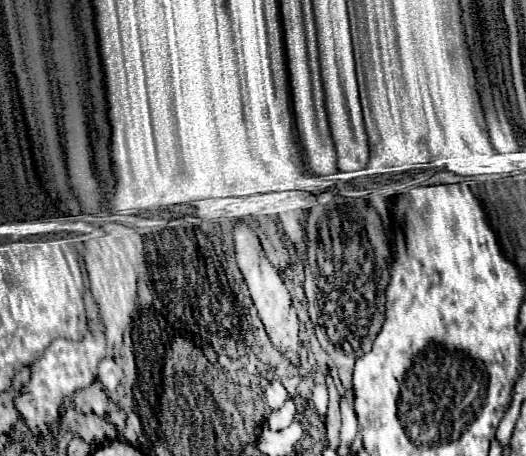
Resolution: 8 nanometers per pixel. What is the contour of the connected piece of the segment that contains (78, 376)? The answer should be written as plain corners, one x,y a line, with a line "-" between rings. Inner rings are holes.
92,326
88,332
96,332
94,336
88,336
80,342
56,338
44,352
40,360
32,364
32,378
28,386
24,386
18,396
16,396
16,408
20,410
22,418
28,420
30,430
40,436
46,430
50,430
60,412
62,412
62,402
78,388
86,388
96,380
96,366
104,358
106,352
106,340
102,326

